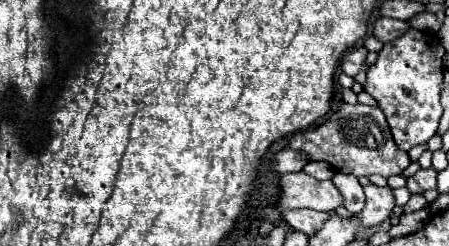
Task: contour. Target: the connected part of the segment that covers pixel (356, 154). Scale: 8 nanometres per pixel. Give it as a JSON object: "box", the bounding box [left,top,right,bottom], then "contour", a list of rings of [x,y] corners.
{"box":[286,101,410,177],"contour":[[[340,101],[338,107],[330,111],[330,117],[326,123],[310,131],[294,133],[290,137],[290,143],[286,143],[286,147],[304,151],[310,161],[326,161],[338,173],[350,173],[356,177],[400,175],[410,165],[408,153],[396,147],[382,109],[360,105],[360,103],[350,105]]]}

